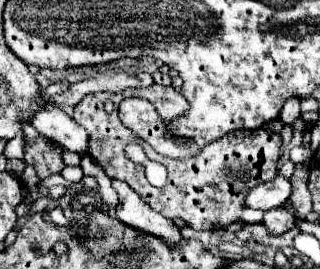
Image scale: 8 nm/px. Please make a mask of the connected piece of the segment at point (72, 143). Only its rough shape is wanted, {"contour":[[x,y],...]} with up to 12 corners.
{"contour":[[58,104],[30,124],[70,152],[86,152],[88,134]]}

